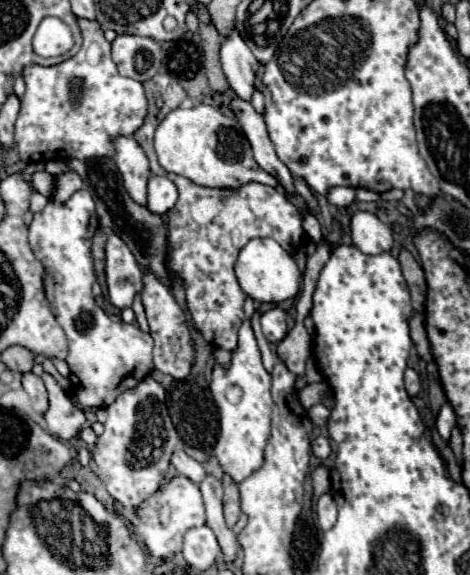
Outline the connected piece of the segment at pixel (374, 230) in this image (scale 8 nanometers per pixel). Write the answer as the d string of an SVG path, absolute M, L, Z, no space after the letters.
M370 212L352 214L352 242L364 254L390 252L394 246L388 224Z

